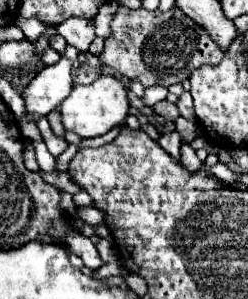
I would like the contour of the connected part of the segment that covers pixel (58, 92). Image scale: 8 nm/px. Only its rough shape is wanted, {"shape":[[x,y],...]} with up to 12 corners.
{"shape":[[73,62],[45,66],[25,88],[31,116],[47,116],[73,90]]}

